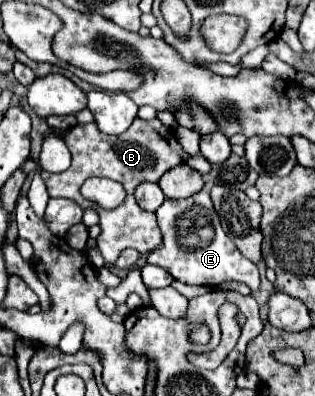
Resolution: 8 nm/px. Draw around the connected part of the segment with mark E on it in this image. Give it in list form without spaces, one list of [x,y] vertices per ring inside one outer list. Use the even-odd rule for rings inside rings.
[[[200,191],[194,197],[174,201],[166,199],[162,207],[156,211],[158,225],[162,229],[164,241],[158,249],[154,249],[148,255],[150,265],[164,267],[172,277],[186,285],[204,285],[204,287],[216,287],[224,281],[242,281],[246,283],[252,291],[260,287],[260,275],[258,267],[246,259],[234,241],[222,231],[218,213],[212,207],[208,191]],[[182,231],[184,231],[184,241],[190,241],[190,247],[182,245]]]

